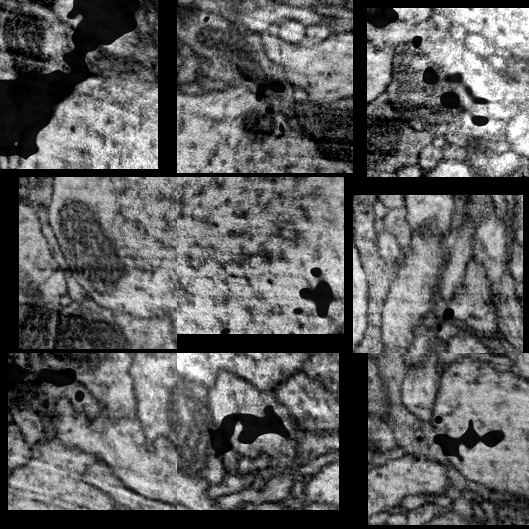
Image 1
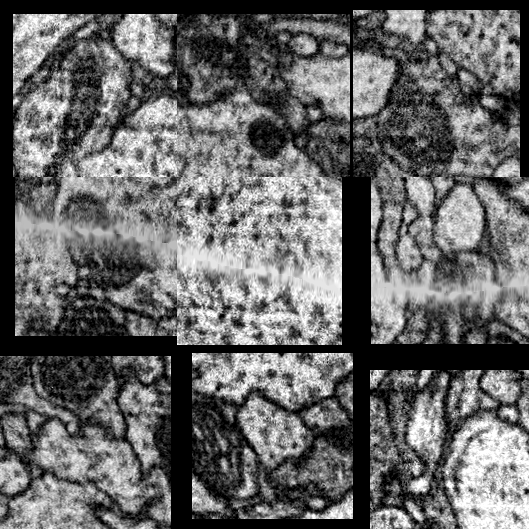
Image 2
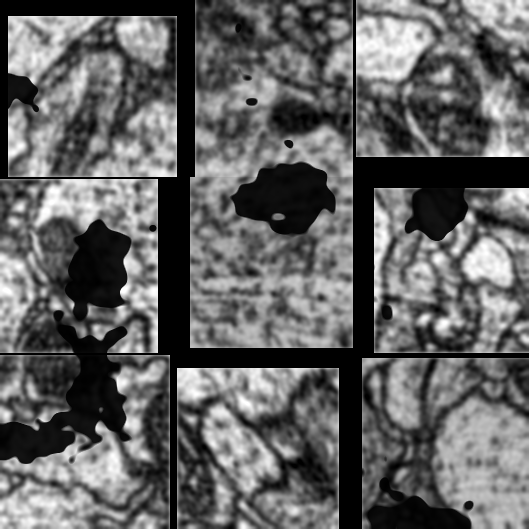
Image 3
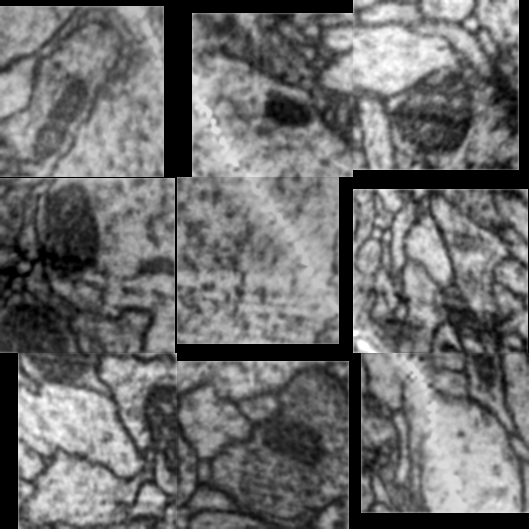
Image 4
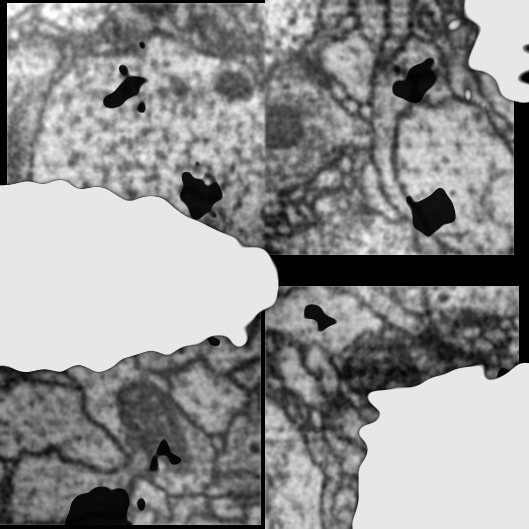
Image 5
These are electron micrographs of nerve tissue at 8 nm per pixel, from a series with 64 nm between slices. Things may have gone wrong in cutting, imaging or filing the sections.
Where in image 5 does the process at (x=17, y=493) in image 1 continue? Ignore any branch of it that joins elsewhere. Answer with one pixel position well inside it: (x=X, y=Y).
(x=47, y=490)

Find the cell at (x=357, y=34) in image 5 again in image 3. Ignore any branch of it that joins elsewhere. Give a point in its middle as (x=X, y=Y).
(x=403, y=404)

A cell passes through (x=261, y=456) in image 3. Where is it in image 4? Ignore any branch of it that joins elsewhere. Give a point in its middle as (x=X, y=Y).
(x=210, y=424)

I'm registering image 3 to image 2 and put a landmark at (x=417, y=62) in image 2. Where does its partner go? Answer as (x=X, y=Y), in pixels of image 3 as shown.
(x=443, y=22)

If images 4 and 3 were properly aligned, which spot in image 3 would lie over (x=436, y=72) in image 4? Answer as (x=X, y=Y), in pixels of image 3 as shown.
(x=432, y=58)

